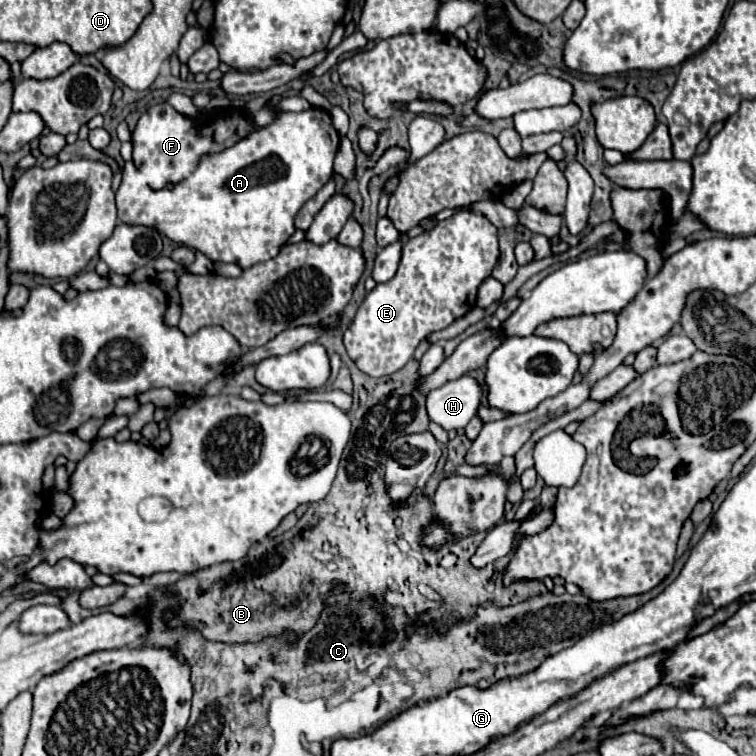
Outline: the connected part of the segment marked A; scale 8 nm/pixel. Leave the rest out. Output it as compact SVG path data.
M310 108L306 112L284 112L278 120L248 134L234 146L200 158L192 176L176 182L172 188L152 190L140 180L136 164L128 160L122 170L122 184L116 192L118 218L128 226L154 228L172 242L202 252L212 262L232 262L240 268L250 268L274 258L286 246L288 238L296 232L294 218L298 210L330 180L338 146L340 134L332 126L330 116L318 108Z

